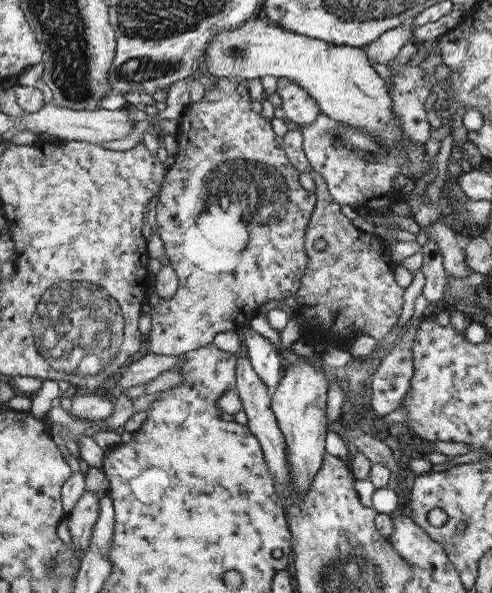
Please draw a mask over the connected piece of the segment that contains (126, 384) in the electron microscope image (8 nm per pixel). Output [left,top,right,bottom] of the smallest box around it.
[119,354,183,391]

